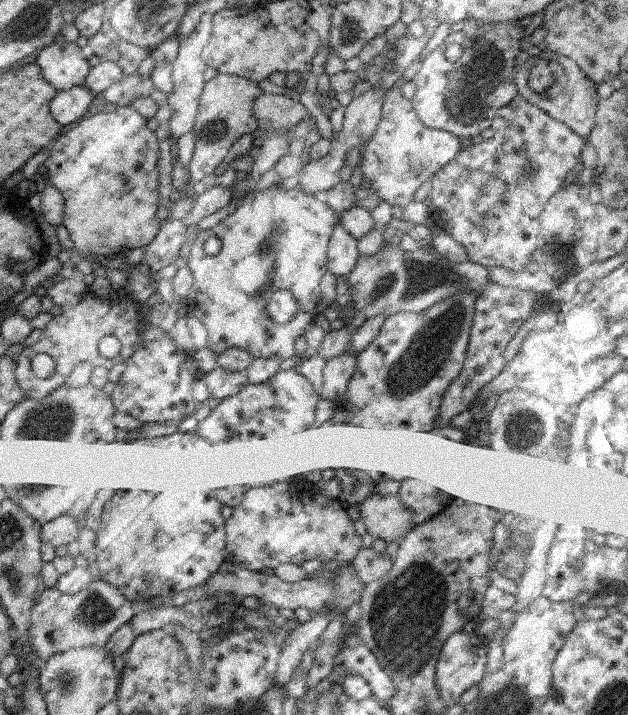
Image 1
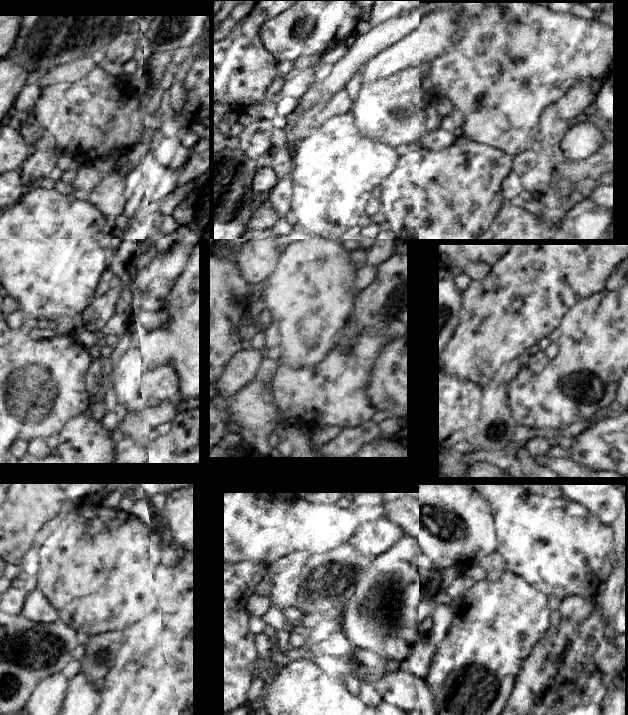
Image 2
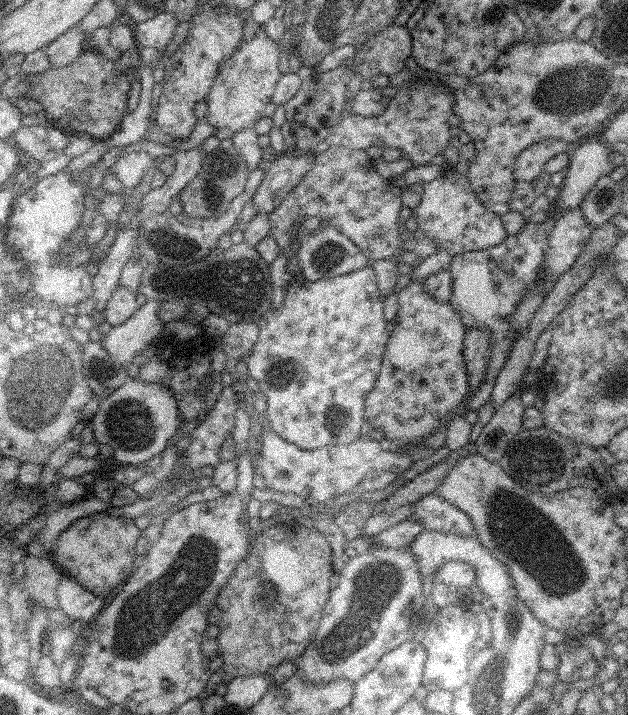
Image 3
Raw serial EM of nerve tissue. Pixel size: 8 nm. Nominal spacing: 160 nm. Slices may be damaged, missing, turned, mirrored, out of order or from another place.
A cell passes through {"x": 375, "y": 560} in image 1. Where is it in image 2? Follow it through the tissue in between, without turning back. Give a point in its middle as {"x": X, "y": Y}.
{"x": 375, "y": 537}

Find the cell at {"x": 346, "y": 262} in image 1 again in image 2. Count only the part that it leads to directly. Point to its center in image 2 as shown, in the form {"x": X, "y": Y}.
{"x": 257, "y": 258}

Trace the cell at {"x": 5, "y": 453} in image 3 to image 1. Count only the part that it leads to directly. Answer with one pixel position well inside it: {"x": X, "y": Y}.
{"x": 72, "y": 338}

